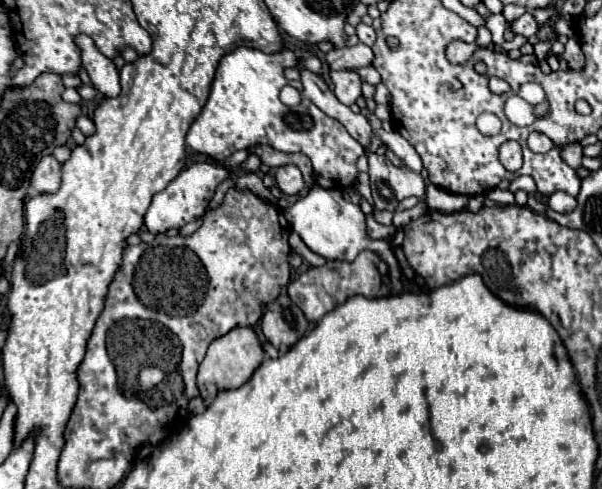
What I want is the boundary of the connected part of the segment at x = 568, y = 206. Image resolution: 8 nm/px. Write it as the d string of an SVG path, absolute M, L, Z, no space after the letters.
M557 191L549 197L549 207L559 213L569 213L573 211L575 205L577 205L577 199L573 195L565 195L565 191Z

